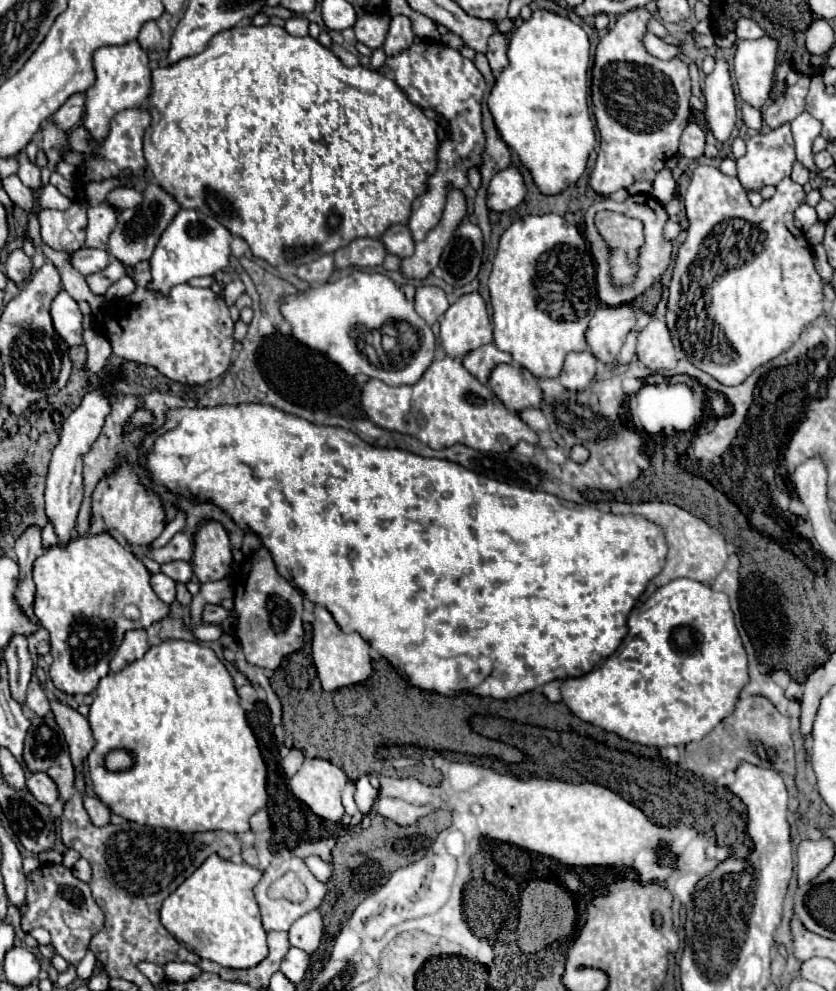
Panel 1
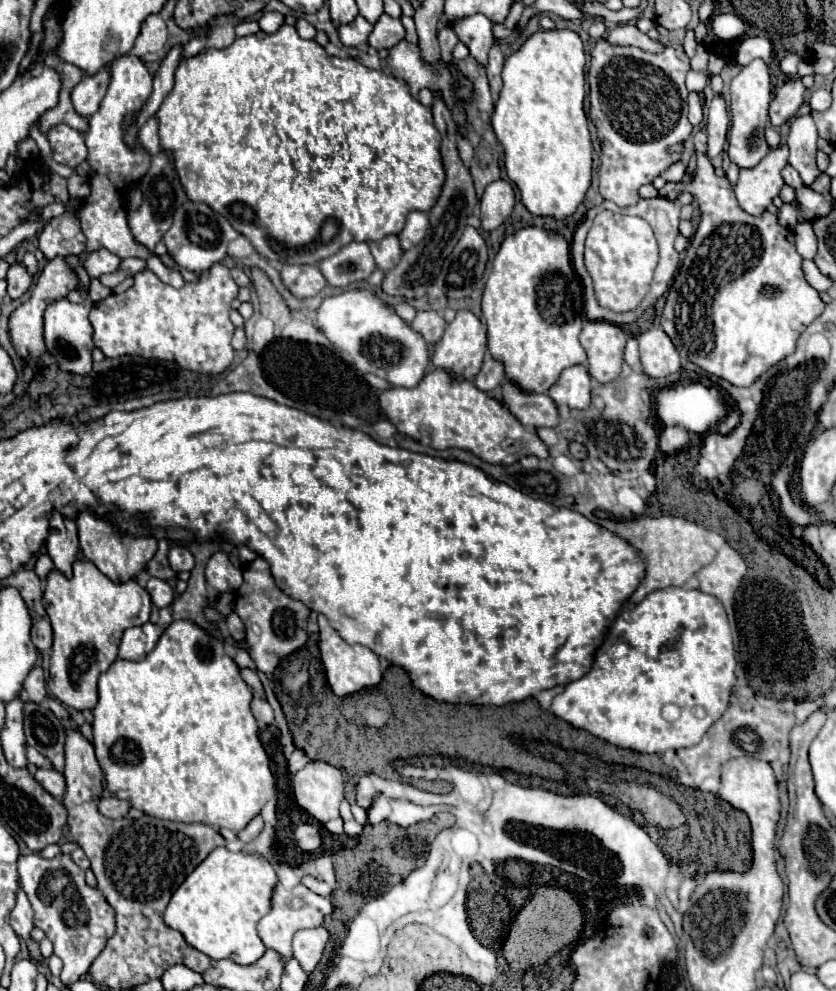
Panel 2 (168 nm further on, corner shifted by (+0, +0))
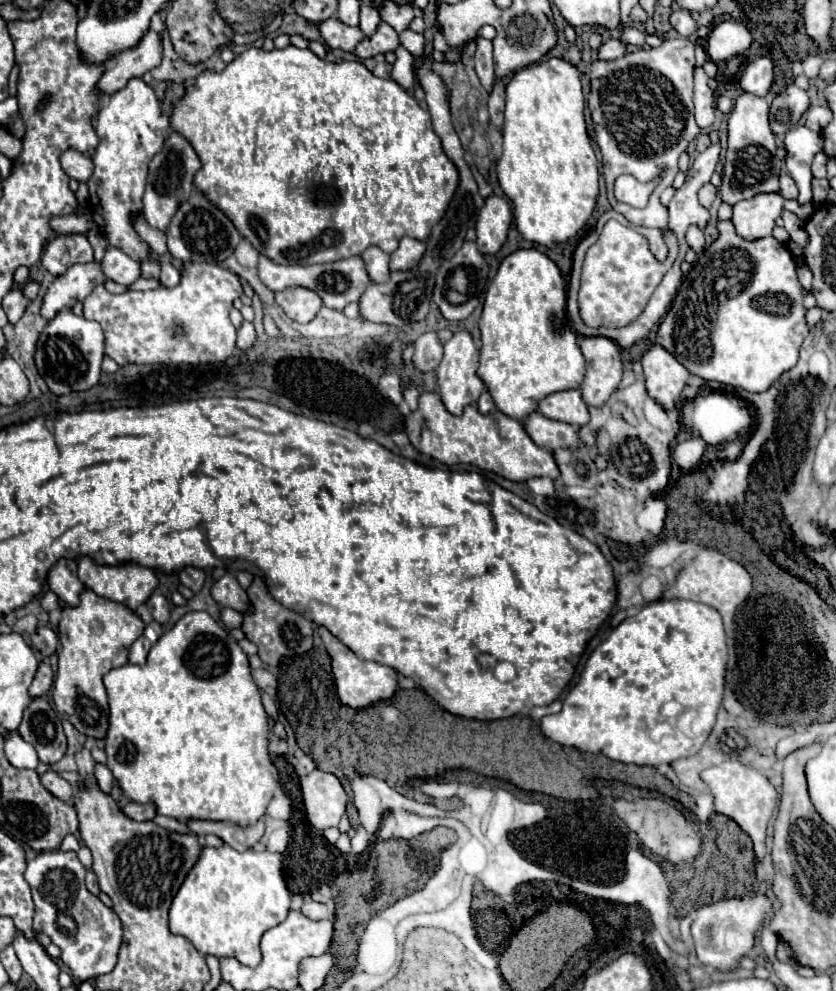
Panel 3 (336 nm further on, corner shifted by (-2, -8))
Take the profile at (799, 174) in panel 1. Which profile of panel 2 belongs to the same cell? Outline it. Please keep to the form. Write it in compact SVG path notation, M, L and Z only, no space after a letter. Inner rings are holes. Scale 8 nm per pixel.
M785 166L785 168L781 170L781 174L783 174L783 180L785 180L787 186L791 186L791 188L801 188L801 186L803 186L803 182L801 182L801 178L799 178L799 174L797 174L795 168Z

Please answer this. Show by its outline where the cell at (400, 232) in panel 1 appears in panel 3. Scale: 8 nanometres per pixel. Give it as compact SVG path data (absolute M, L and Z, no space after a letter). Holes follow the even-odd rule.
M369 246L361 254L361 258L365 260L367 272L369 272L369 276L371 276L373 282L385 282L385 280L389 280L391 270L389 270L389 254L387 252L383 252L377 246Z

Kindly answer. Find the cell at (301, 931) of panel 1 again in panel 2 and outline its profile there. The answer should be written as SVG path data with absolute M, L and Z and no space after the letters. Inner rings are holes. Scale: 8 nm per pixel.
M323 926L295 934L293 954L307 974L311 974L315 970L315 966L319 964L319 960L323 956L323 948L327 944L327 938L329 938L329 934Z

